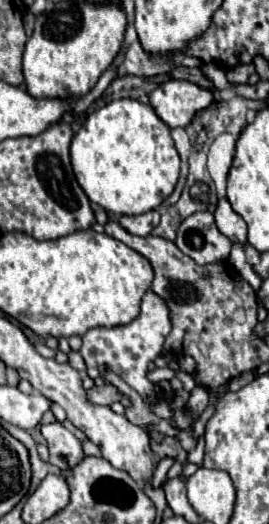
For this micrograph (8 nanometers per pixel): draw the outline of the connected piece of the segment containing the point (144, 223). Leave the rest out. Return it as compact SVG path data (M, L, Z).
M156 210L138 214L138 216L120 216L120 224L130 234L136 234L136 236L148 236L154 230L154 226L158 226L158 222L160 222L160 214Z

